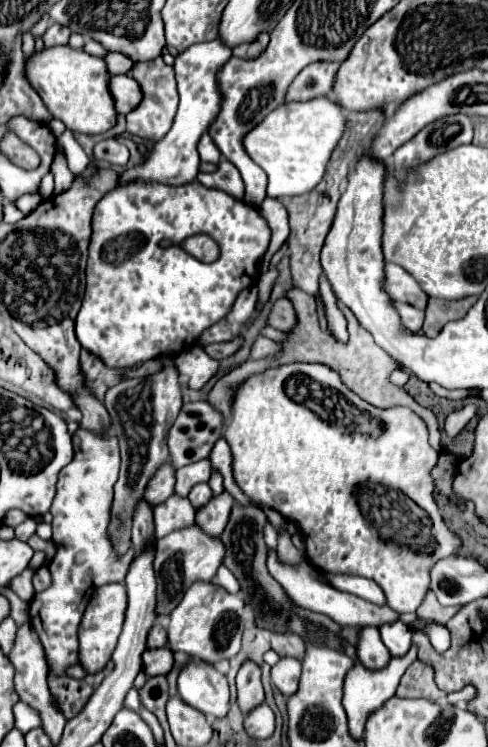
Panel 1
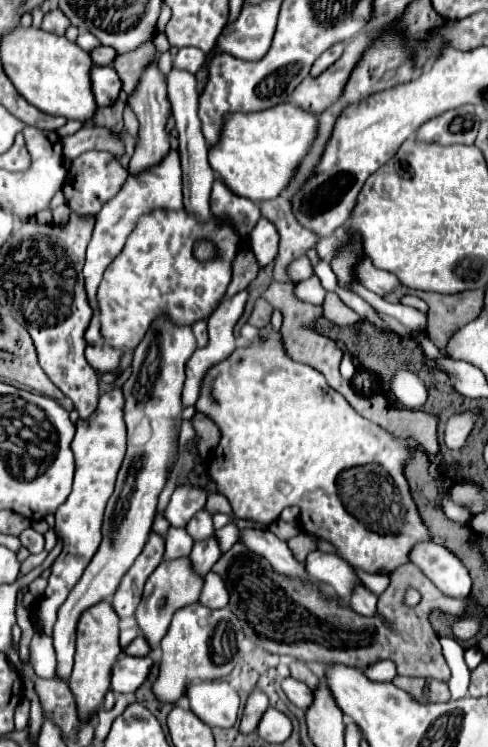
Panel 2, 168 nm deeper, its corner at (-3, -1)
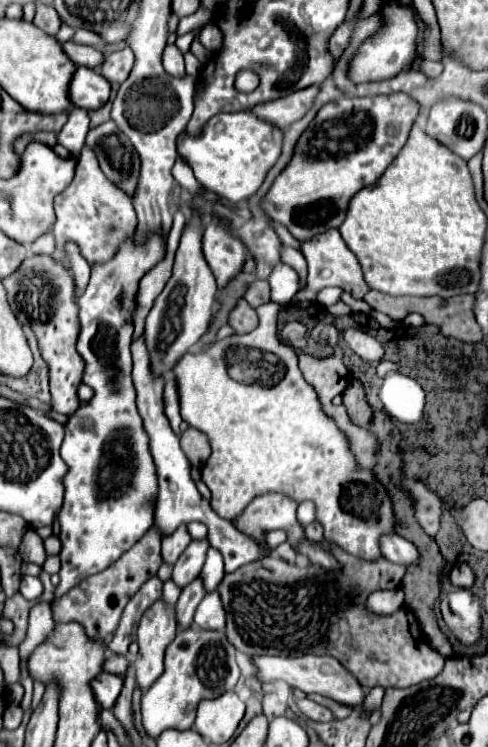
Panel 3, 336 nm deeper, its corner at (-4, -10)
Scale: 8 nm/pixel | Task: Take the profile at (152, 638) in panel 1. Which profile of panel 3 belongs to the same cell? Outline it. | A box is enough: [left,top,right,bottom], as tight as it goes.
[102,651,130,675]

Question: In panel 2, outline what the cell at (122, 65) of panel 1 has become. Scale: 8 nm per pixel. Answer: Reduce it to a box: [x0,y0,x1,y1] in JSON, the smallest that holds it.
[91,46,117,66]

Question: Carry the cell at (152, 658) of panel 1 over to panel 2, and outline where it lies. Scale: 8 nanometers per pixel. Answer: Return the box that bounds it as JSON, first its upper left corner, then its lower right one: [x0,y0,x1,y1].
[111,656,153,694]

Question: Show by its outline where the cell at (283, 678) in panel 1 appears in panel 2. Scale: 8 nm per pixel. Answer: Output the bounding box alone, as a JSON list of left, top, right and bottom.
[281,676,313,710]

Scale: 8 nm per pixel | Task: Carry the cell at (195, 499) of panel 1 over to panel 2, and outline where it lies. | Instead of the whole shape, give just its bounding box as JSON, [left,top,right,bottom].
[187,508,213,540]

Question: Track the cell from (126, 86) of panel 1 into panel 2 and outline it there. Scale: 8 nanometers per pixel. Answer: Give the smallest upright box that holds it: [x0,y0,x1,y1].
[91,66,121,106]

